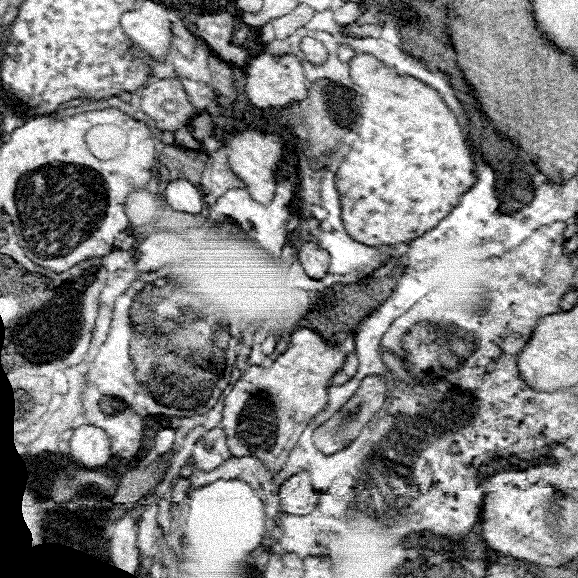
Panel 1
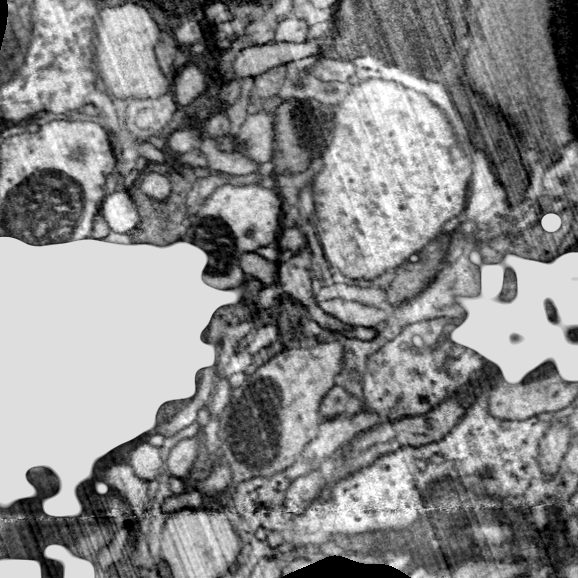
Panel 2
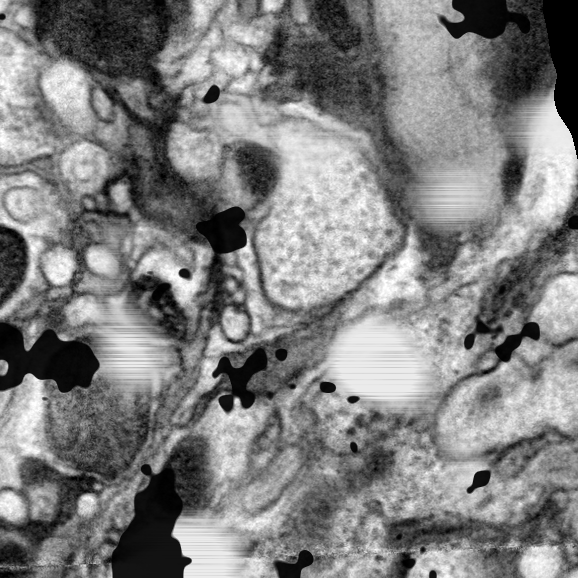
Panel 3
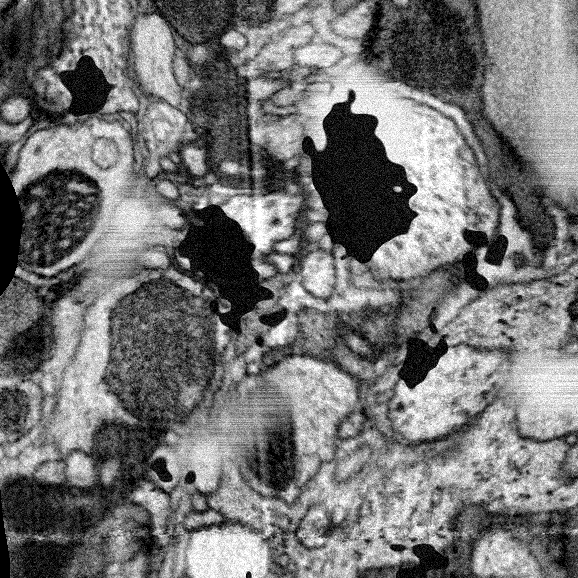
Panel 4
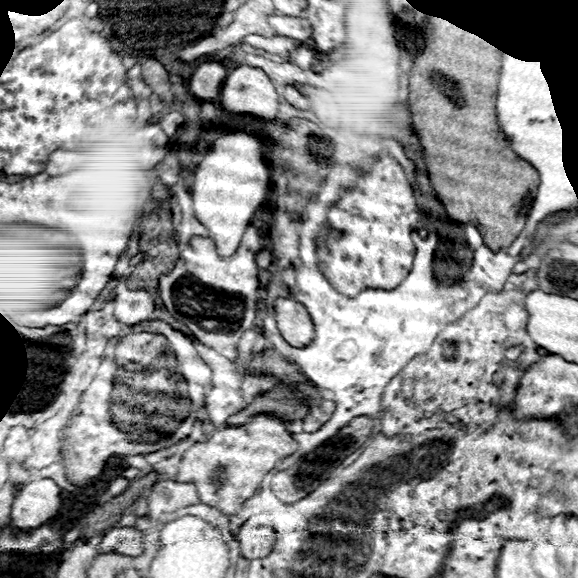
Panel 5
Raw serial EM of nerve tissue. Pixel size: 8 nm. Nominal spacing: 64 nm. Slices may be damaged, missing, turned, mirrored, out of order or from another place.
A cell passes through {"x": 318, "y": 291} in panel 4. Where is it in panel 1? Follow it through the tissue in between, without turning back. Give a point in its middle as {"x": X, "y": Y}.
{"x": 316, "y": 261}

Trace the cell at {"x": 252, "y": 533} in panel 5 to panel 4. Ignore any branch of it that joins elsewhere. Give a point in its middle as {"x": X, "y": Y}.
{"x": 316, "y": 524}

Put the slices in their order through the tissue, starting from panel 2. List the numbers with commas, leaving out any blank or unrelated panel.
2, 4, 3, 1, 5

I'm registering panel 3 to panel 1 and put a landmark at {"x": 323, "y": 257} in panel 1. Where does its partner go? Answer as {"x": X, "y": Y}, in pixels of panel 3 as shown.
{"x": 243, "y": 319}

